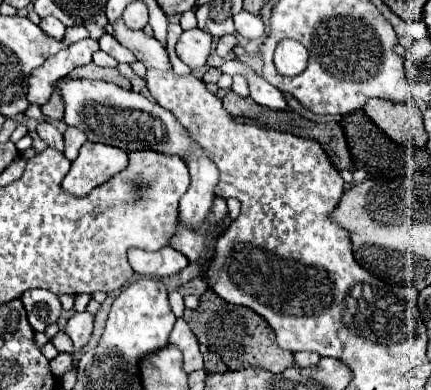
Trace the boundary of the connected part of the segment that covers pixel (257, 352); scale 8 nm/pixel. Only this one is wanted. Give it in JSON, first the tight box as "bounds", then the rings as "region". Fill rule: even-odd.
{"bounds":[183,290,321,374],"region":[[[207,290],[199,298],[199,308],[185,310],[183,320],[189,324],[189,328],[193,330],[193,334],[197,336],[201,344],[205,344],[217,356],[221,356],[221,360],[227,364],[229,370],[241,370],[241,368],[251,366],[251,368],[265,368],[277,374],[277,372],[291,368],[293,364],[297,364],[299,368],[313,366],[321,358],[315,352],[297,352],[295,362],[293,362],[293,354],[277,346],[271,326],[259,314],[255,314],[253,310],[245,306],[227,304],[213,290]]]}

